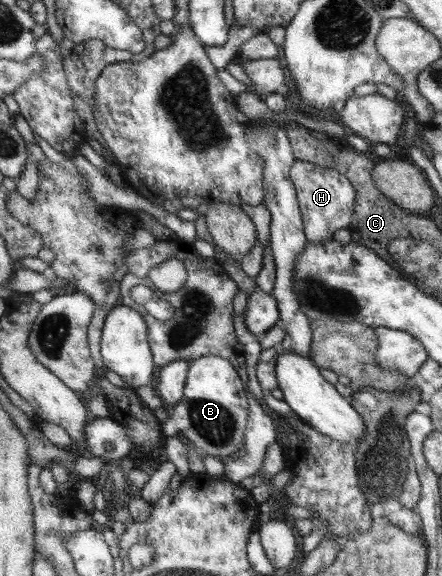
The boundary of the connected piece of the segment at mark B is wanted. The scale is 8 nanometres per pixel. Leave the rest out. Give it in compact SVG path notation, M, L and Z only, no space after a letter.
M207 355L190 361L186 376L185 397L173 408L163 423L163 434L177 437L183 433L195 446L203 449L209 456L231 459L244 444L248 424L247 398L243 390L243 380L238 369L230 359Z

